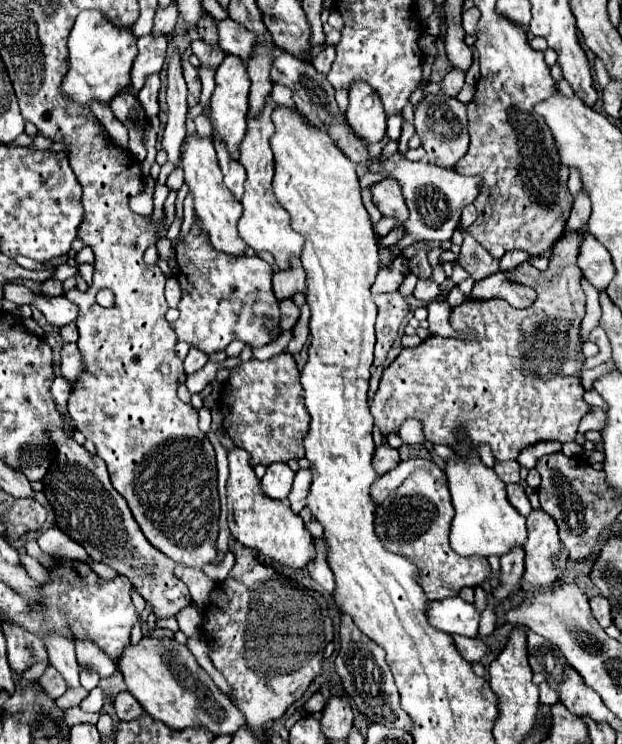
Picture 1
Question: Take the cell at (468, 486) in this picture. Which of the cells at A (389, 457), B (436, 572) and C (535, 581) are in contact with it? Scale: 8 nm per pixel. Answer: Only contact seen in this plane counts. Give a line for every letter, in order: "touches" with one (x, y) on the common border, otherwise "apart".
A: apart
B: touches (452, 520)
C: touches (527, 532)

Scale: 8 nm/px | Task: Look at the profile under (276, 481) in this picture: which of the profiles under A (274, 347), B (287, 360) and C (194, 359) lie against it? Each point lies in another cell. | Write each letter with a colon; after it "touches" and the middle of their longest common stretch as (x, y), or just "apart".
A: apart
B: touches (276, 462)
C: apart

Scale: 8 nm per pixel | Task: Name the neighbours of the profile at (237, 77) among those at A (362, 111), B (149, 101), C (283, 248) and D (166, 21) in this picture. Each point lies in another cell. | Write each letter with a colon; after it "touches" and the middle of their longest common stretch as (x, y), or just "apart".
A: apart
B: apart
C: touches (242, 140)
D: apart

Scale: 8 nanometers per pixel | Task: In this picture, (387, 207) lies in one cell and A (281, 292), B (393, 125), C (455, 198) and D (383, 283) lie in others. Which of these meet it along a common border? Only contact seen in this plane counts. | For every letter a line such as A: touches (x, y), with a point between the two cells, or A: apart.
A: apart
B: apart
C: touches (402, 195)
D: apart

